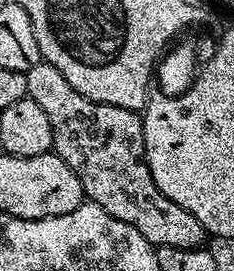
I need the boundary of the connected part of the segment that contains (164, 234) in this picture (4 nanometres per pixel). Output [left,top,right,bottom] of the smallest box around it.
[25,59,206,249]

